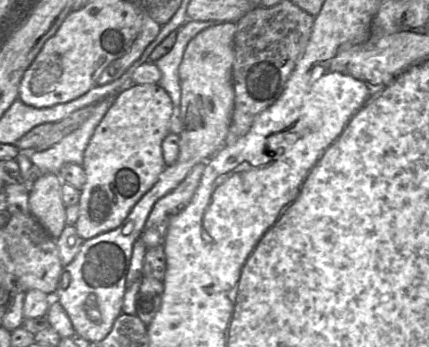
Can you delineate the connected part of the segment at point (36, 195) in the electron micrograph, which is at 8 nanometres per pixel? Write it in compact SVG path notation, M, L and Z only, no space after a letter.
M44 174L34 182L29 193L30 214L53 239L58 239L66 226L62 183L58 175Z

